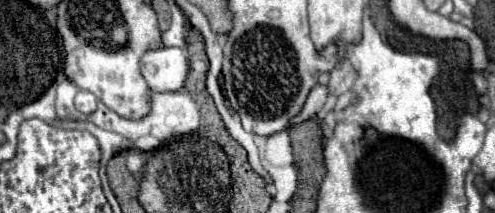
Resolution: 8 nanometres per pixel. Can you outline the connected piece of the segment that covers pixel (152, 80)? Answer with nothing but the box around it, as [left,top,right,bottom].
[141,47,189,91]

